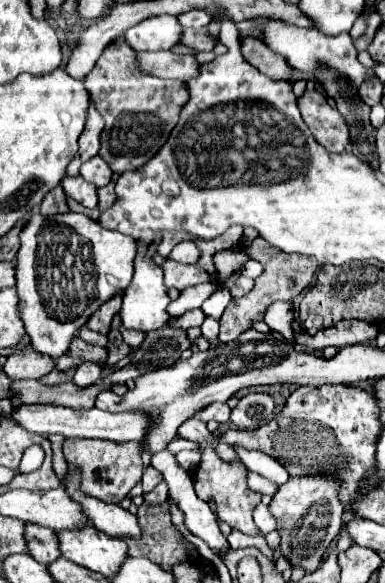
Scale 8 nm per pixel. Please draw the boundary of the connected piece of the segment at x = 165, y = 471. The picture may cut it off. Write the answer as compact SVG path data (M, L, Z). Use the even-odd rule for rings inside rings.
M166 450L156 452L156 454L152 454L152 458L150 458L150 466L154 466L156 470L160 470L162 476L164 476L164 480L168 482L170 500L184 512L184 524L186 524L186 528L188 528L194 536L202 538L202 540L212 548L212 552L214 552L216 556L226 556L226 550L230 550L230 546L228 546L228 540L222 536L222 532L220 532L220 528L218 528L216 516L212 514L210 506L208 506L204 500L200 500L200 498L196 496L192 476L190 476L186 470L180 470L180 466L178 466L176 460L174 460L174 454L170 454L170 452L166 452Z

